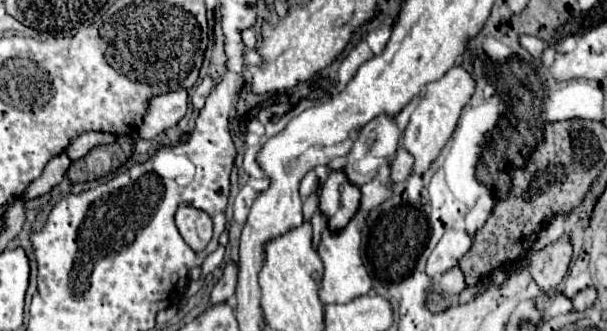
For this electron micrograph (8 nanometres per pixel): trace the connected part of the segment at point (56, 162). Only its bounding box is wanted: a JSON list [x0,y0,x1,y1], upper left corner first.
[23,153,71,199]

